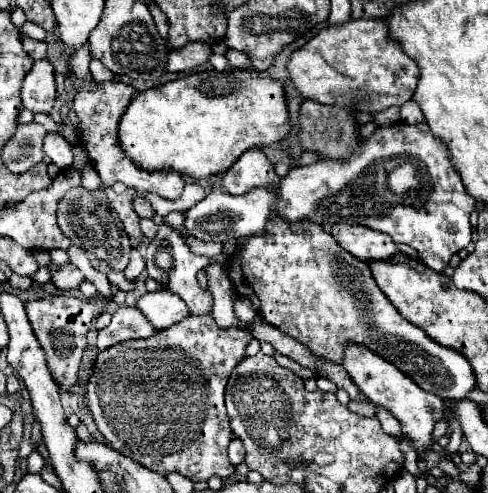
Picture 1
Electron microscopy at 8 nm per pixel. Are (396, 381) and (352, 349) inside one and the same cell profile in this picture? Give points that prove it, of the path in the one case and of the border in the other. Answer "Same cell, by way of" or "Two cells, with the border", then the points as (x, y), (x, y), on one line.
Same cell, by way of (374, 369)

